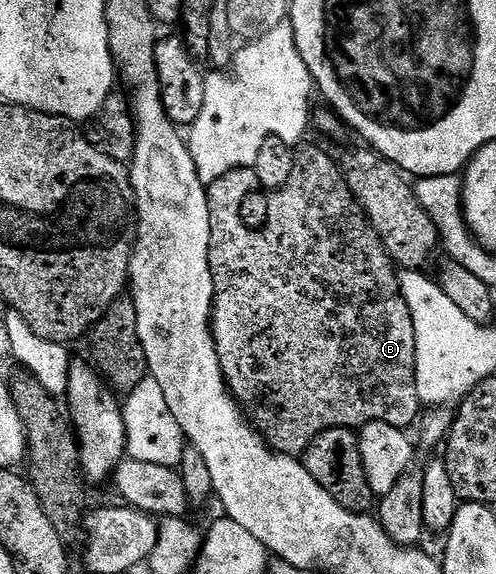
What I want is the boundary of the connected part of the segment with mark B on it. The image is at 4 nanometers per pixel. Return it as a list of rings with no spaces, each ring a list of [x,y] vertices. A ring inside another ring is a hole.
[[[305,144],[303,147],[295,150],[295,157],[293,159],[293,171],[290,174],[289,181],[275,192],[267,194],[268,202],[264,205],[265,217],[260,217],[256,221],[256,225],[244,225],[244,208],[252,201],[252,196],[261,188],[258,177],[253,168],[250,169],[235,169],[226,175],[222,175],[222,179],[218,179],[215,183],[207,186],[208,190],[208,206],[210,207],[210,255],[208,262],[210,263],[210,275],[214,283],[214,291],[216,296],[212,302],[212,338],[216,340],[216,354],[220,360],[220,369],[224,372],[224,379],[227,388],[233,394],[241,395],[245,393],[248,397],[256,397],[256,402],[252,405],[251,416],[254,418],[255,428],[258,430],[264,441],[271,447],[273,453],[285,453],[288,457],[299,458],[310,447],[310,443],[318,435],[322,435],[322,431],[327,429],[351,429],[353,431],[359,430],[361,427],[369,425],[377,421],[378,423],[386,423],[395,429],[407,430],[408,425],[415,426],[418,418],[422,413],[422,402],[418,395],[418,387],[416,386],[416,344],[414,343],[414,321],[410,315],[410,309],[406,307],[404,296],[400,293],[400,281],[398,278],[398,269],[394,264],[392,256],[386,251],[386,247],[382,243],[382,239],[378,235],[378,231],[374,231],[374,227],[368,221],[368,216],[362,211],[362,207],[356,201],[356,196],[350,191],[350,187],[344,178],[344,170],[324,149],[319,149],[316,145]]]

